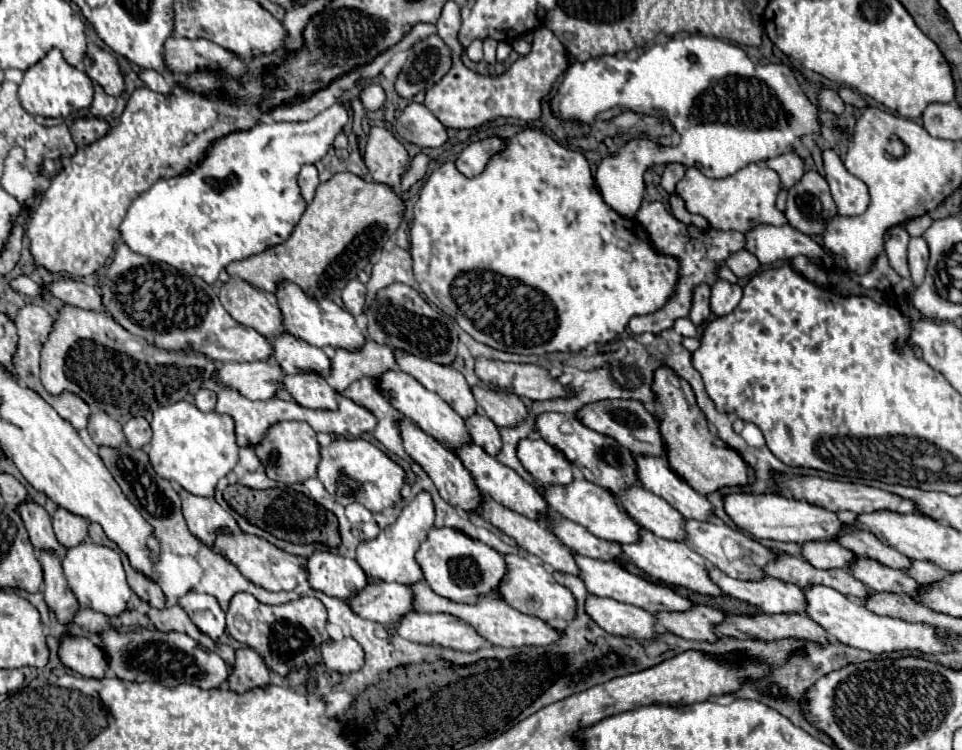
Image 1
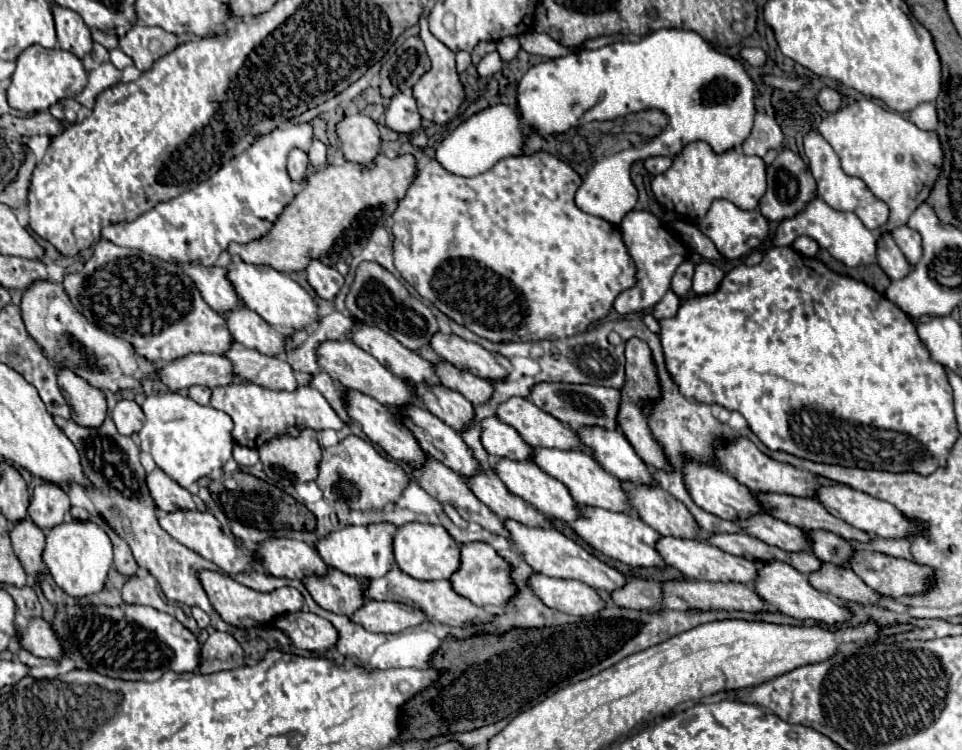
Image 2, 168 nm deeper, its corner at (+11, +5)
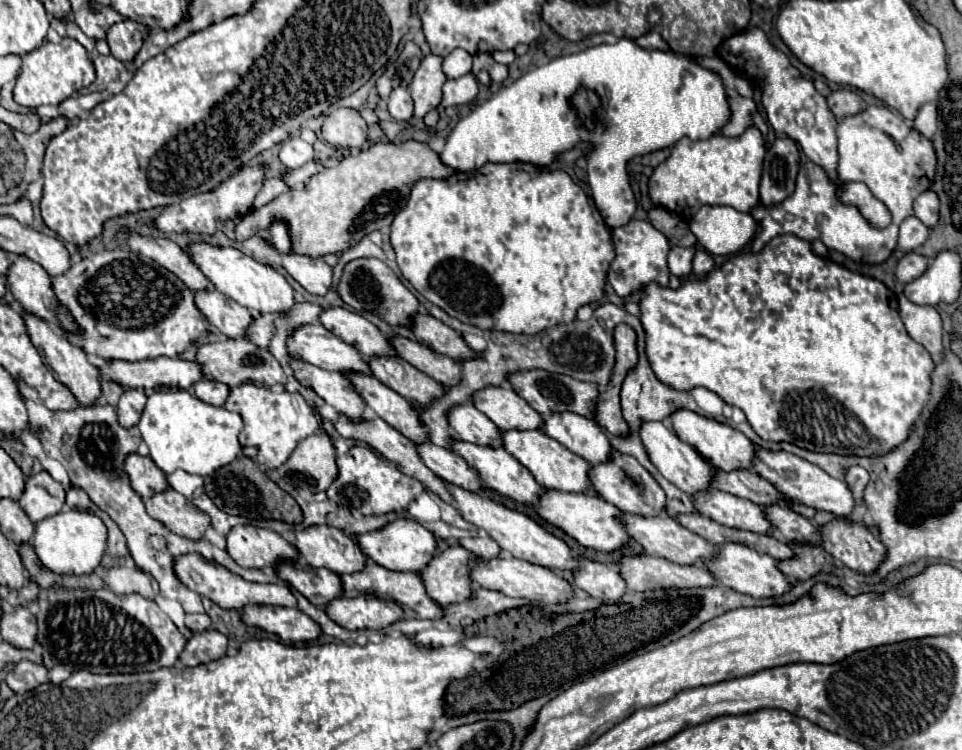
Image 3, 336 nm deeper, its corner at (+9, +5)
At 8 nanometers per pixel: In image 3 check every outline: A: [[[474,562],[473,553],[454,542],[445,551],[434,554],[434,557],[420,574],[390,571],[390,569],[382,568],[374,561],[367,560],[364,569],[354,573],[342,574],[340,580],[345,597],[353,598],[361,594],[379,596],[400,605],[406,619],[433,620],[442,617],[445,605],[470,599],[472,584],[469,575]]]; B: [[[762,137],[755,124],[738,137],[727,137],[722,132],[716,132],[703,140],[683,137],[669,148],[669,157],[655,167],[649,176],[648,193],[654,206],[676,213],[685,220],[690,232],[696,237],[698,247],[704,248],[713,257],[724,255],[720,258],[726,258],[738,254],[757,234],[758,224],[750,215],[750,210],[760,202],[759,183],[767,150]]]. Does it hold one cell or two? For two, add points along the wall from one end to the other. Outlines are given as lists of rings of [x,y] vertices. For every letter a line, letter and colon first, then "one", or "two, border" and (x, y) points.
A: two, border (420, 574), (420, 580), (425, 592), (443, 607)
B: two, border (749, 212), (742, 212), (725, 204), (704, 204), (685, 220)

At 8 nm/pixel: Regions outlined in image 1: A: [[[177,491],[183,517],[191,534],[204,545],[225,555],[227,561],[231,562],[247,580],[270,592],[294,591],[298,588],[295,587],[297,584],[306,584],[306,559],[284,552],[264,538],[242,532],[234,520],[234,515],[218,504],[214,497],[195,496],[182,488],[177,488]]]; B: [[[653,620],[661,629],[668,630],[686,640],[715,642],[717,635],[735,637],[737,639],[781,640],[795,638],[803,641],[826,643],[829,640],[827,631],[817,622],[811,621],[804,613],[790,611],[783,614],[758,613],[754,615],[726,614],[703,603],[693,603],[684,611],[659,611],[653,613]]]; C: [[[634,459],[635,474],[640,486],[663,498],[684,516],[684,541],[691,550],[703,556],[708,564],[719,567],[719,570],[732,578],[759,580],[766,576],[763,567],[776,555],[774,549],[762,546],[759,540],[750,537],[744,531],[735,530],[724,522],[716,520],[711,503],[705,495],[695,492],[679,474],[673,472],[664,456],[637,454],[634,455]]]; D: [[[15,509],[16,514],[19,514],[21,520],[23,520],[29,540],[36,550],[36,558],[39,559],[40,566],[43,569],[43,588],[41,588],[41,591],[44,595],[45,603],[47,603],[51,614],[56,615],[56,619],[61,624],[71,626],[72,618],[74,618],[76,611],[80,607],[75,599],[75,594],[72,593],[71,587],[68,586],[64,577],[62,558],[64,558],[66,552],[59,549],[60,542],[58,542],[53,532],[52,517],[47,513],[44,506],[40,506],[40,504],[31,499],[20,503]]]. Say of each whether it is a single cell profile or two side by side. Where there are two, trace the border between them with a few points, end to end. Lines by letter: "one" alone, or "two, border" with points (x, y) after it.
A: two, border (239, 530), (221, 530), (214, 538), (213, 547)
B: two, border (725, 615), (713, 627), (717, 634)
C: two, border (713, 518), (701, 520), (688, 517), (684, 519)
D: two, border (36, 550), (51, 549), (61, 559)

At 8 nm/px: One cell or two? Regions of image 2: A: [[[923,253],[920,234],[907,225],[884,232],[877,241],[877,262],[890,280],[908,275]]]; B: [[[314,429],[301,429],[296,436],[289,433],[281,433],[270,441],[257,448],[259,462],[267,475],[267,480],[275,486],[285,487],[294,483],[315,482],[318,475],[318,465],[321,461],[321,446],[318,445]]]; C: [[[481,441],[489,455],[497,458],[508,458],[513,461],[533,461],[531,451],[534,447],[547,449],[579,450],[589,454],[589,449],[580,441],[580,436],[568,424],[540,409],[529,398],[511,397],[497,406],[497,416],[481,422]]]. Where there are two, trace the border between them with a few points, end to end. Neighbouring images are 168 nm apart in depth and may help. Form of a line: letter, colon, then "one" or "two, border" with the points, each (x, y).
A: two, border (891, 232), (891, 237), (911, 266)
B: one
C: two, border (496, 417), (509, 424), (534, 446)

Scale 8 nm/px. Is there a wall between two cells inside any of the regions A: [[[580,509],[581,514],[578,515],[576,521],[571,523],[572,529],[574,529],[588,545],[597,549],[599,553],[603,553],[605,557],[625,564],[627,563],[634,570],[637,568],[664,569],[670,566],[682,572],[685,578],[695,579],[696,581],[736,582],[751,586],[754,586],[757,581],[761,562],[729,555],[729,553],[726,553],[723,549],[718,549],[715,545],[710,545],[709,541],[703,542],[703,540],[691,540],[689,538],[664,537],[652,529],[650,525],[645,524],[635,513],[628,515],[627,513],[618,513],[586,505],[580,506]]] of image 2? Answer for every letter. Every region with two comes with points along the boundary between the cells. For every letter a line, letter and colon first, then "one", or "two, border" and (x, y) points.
A: two, border (662, 536), (656, 541), (656, 550), (669, 565)

